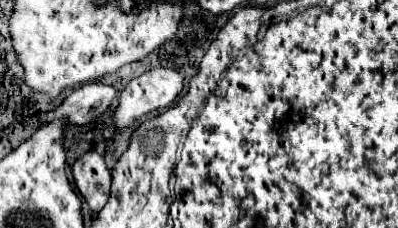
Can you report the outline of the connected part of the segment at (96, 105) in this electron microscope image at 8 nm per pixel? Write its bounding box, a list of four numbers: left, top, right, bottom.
[39,83,117,125]

